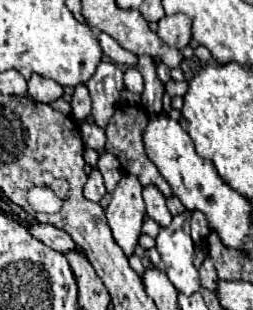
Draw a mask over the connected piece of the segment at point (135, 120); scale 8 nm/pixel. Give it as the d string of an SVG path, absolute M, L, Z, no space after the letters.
M119 104L119 108L115 110L111 122L107 124L105 132L107 132L107 152L111 152L113 156L119 158L121 166L125 172L137 176L137 180L143 184L143 186L157 186L159 192L165 196L165 198L171 198L173 196L173 190L169 188L169 184L165 182L165 178L159 174L157 166L149 160L147 152L145 152L145 144L143 144L143 130L149 122L151 114L145 112L145 108L141 106L131 106L131 104Z

